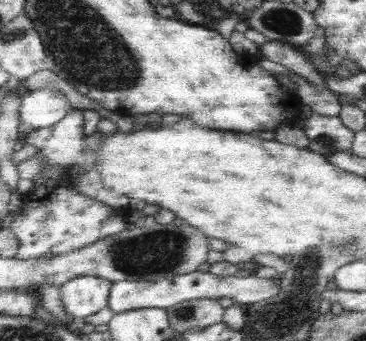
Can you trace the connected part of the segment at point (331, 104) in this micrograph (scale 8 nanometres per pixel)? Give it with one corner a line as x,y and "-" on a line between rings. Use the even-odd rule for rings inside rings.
292,75
291,78
298,84
297,95
301,98
302,105
311,106
318,115
326,115
330,118
340,116
342,103
334,93
318,89
297,75

